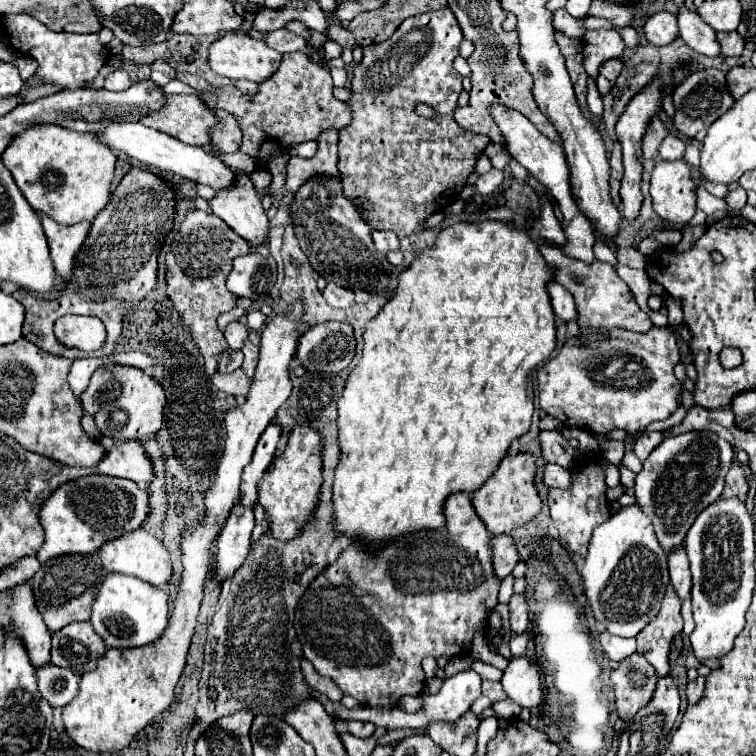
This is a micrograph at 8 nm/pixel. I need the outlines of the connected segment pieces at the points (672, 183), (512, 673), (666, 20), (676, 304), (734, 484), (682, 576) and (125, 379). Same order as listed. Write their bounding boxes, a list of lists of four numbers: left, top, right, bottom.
[[651,158,697,226],[501,656,545,708],[643,12,679,46],[665,298,683,328],[721,462,749,502],[669,546,691,600],[83,366,167,440]]

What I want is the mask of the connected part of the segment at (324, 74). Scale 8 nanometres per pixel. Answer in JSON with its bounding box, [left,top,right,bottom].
[177,52,351,168]

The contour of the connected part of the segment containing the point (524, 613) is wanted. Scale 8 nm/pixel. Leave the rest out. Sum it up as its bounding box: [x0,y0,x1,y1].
[509,594,529,632]

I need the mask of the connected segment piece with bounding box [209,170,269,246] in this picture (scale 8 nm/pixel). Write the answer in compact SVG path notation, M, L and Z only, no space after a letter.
M237 172L237 182L229 190L219 190L209 202L213 214L219 216L235 234L245 238L251 246L263 246L269 236L269 218L261 206L261 198L247 178Z

